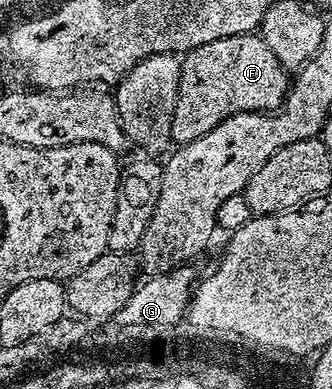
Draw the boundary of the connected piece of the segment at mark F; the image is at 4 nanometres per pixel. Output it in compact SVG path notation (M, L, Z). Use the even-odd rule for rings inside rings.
M258 33L225 36L182 55L177 108L173 112L172 143L184 146L217 124L241 112L274 112L287 101L289 74Z

